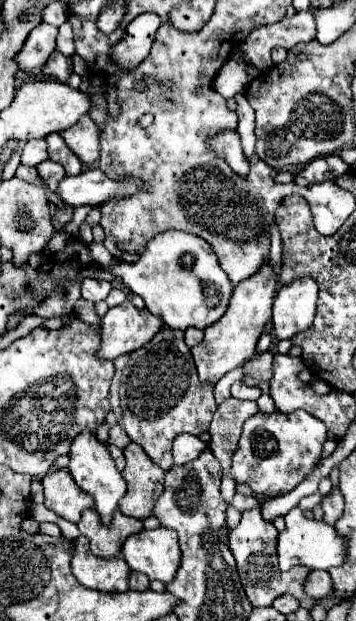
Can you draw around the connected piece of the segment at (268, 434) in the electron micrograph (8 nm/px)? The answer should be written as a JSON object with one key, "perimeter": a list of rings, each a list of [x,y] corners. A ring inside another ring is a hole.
{"perimeter":[[[306,411],[294,413],[256,413],[248,417],[232,457],[230,475],[236,483],[248,485],[254,493],[284,495],[292,491],[320,461],[326,435],[326,425]]]}

